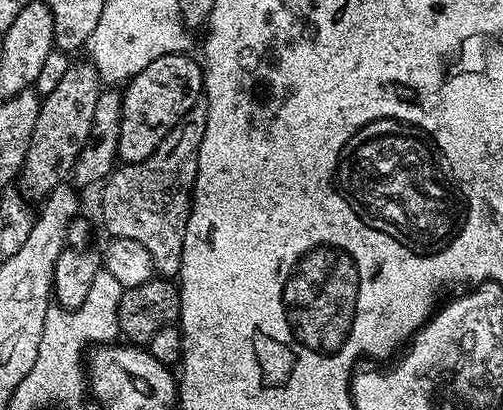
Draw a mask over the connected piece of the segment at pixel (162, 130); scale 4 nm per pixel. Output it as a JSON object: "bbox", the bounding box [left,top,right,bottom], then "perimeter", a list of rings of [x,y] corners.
{"bbox":[117,53,204,164],"perimeter":[[[187,53],[157,57],[157,61],[149,61],[141,73],[126,80],[122,88],[123,104],[119,121],[119,136],[117,137],[117,156],[124,164],[145,161],[161,145],[161,141],[174,127],[193,109],[193,105],[204,94],[203,69],[198,58],[190,59]]]}

